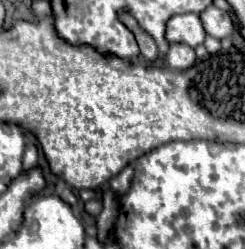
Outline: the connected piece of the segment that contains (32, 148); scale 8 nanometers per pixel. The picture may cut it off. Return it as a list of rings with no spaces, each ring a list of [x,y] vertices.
[[[30,143],[26,147],[26,153],[24,153],[24,159],[22,159],[22,165],[24,165],[24,171],[28,171],[30,167],[34,167],[38,163],[38,147],[34,143]]]

